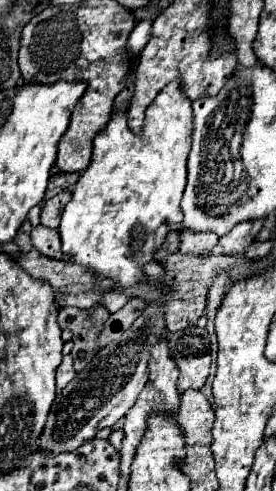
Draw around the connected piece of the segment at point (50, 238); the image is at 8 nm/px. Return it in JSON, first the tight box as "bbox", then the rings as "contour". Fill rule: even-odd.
{"bbox":[31,226,65,260],"contour":[[[35,226],[31,230],[31,242],[33,246],[49,258],[55,260],[63,260],[65,254],[61,252],[61,240],[59,240],[59,232],[55,228],[45,228],[45,226]]]}

